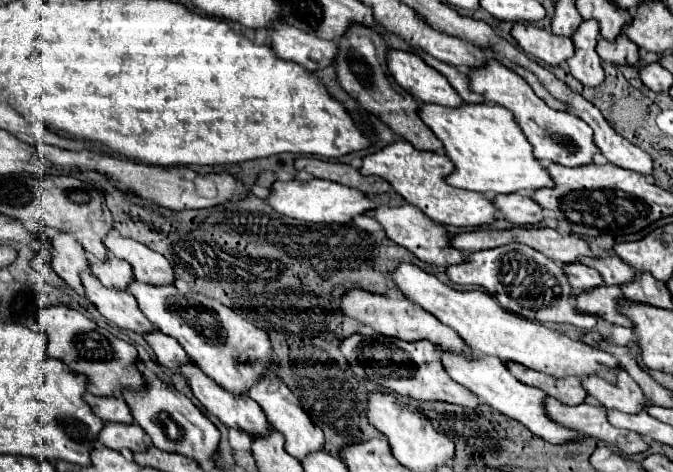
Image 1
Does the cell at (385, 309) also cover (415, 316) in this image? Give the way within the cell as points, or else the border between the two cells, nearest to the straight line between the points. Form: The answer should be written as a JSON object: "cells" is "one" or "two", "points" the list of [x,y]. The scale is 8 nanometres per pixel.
{"cells":"one","points":[[405,304]]}

